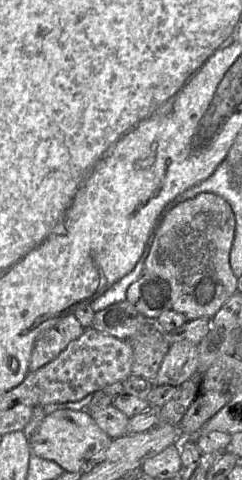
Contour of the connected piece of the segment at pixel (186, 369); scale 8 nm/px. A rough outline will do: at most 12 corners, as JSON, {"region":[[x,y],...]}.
{"region":[[198,344],[170,345],[153,385],[180,386],[197,373]]}

